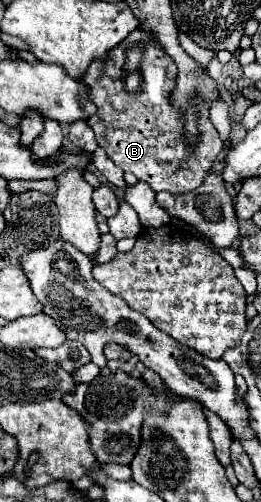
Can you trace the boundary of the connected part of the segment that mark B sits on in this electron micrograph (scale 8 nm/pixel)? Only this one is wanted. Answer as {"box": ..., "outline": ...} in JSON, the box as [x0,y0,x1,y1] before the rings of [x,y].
{"box":[83,30,223,194],"outline":[[[133,30],[115,50],[109,52],[109,58],[105,62],[93,62],[83,78],[83,82],[91,88],[89,98],[97,104],[97,114],[87,120],[87,124],[93,128],[97,144],[107,152],[107,156],[119,166],[123,172],[135,174],[139,180],[147,182],[155,192],[171,192],[171,194],[189,194],[189,190],[197,190],[201,182],[205,180],[205,172],[213,166],[217,160],[223,142],[215,130],[215,126],[209,122],[209,108],[201,104],[201,120],[199,120],[199,148],[195,152],[187,152],[183,142],[183,120],[177,110],[169,104],[169,94],[175,86],[177,78],[177,66],[171,62],[171,58],[153,42],[153,38],[143,30]]]}

